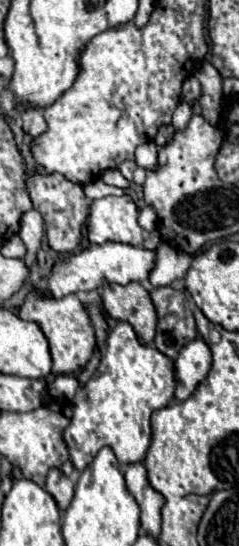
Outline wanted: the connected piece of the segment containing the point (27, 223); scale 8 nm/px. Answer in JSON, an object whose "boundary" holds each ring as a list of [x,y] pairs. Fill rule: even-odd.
{"boundary":[[[28,210],[24,212],[24,216],[20,218],[20,230],[18,236],[26,246],[26,254],[24,254],[24,262],[26,266],[30,266],[36,260],[36,254],[40,250],[40,242],[42,242],[42,234],[44,234],[44,220],[36,210]]]}

